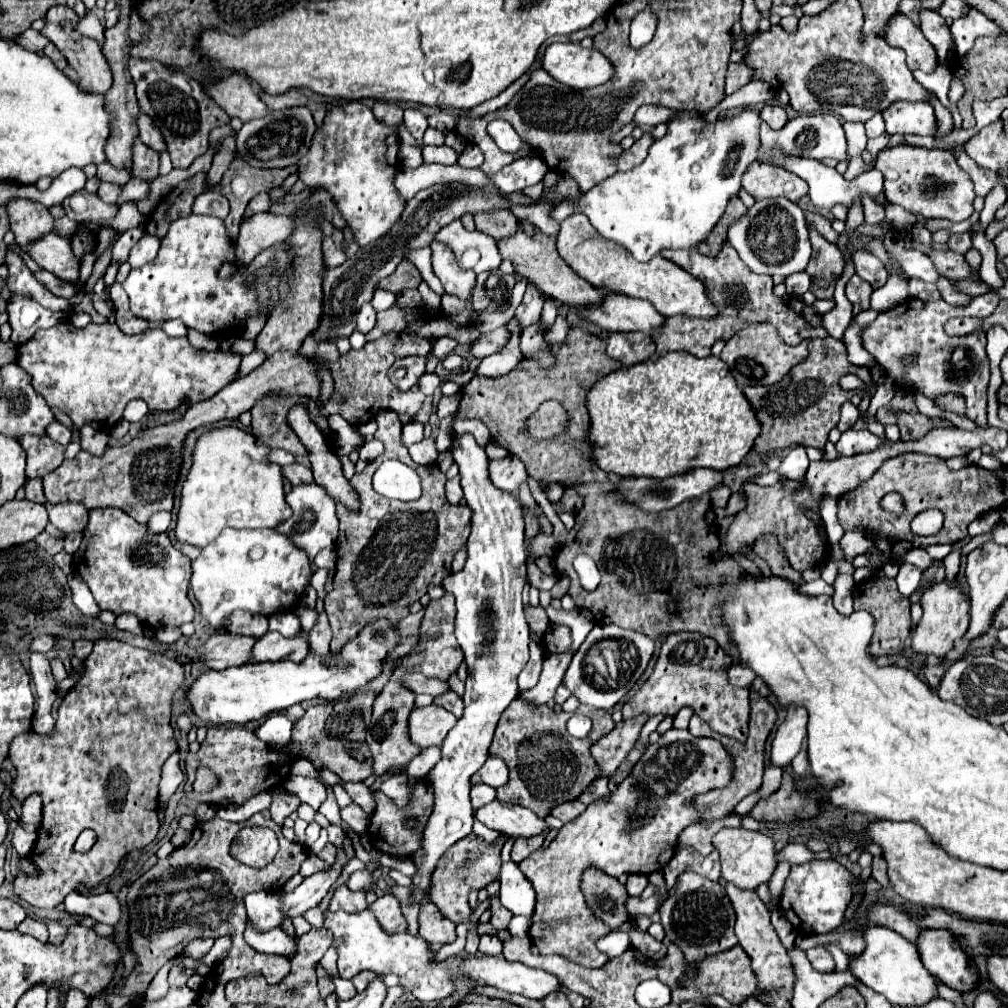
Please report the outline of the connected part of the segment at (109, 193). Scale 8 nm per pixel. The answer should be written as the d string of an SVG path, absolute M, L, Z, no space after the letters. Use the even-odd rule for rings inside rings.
M102 182L96 194L98 194L98 198L100 198L102 202L116 202L118 196L122 194L122 186L110 184L110 182Z

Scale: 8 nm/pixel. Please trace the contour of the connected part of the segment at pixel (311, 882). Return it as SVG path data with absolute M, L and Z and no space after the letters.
M330 824L326 830L328 830L330 842L338 848L336 862L332 864L332 868L328 872L308 876L298 888L294 888L290 892L286 892L286 890L272 890L272 892L260 890L260 892L250 892L250 894L244 896L244 904L246 904L246 910L248 910L248 920L250 920L250 924L254 924L254 928L258 928L258 932L266 932L266 928L278 928L278 926L282 926L284 920L294 920L296 916L302 916L308 908L314 908L326 896L330 886L336 882L336 878L340 876L342 864L346 862L346 854L344 854L344 848L342 848L342 842L344 842L346 834L336 824Z

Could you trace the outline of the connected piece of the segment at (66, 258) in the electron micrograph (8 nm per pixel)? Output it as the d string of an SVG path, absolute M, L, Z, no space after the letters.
M52 232L50 236L42 236L42 240L36 240L34 246L30 244L30 248L26 248L26 254L60 280L80 284L78 282L80 266L76 256L70 252L70 242L66 238Z

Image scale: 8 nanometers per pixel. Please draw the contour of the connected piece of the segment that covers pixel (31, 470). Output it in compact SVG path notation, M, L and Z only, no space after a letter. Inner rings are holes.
M24 436L20 440L22 448L28 454L28 466L26 466L26 476L44 476L58 468L62 464L62 452L64 446L56 444L48 436Z

